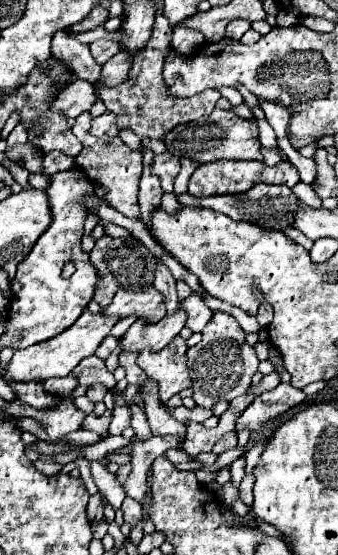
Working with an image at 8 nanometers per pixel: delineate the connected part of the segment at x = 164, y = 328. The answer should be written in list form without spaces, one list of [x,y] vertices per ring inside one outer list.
[[[179,309],[175,315],[167,315],[153,325],[145,325],[145,321],[141,323],[135,321],[127,329],[125,337],[121,339],[121,349],[137,351],[137,353],[143,349],[161,351],[165,345],[169,345],[169,341],[175,335],[179,335],[179,331],[185,327],[185,319],[187,319],[187,313]]]

